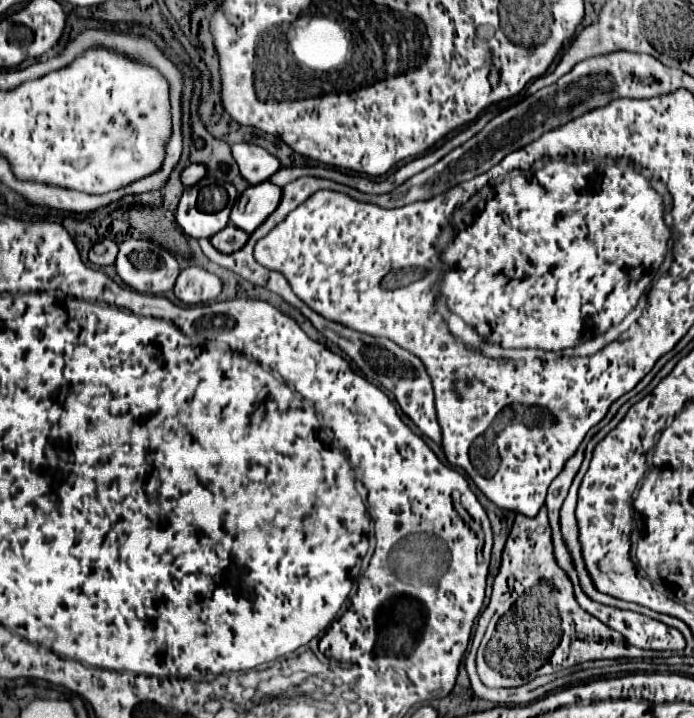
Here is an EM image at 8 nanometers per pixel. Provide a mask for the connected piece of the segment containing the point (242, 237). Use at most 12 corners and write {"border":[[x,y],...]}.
{"border":[[228,224],[210,238],[222,254],[232,254],[248,242],[248,234]]}

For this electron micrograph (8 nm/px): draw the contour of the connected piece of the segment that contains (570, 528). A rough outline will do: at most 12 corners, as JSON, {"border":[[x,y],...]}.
{"border":[[578,484],[564,504],[564,540],[574,552],[580,544],[576,504]]}

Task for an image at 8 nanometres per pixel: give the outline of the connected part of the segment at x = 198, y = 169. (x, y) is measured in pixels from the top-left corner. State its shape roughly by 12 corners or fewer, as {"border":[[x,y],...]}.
{"border":[[202,164],[182,170],[182,184],[194,186],[206,174]]}

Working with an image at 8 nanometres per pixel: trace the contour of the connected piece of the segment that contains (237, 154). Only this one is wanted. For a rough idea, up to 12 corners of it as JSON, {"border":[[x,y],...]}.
{"border":[[232,144],[248,184],[266,182],[278,158],[256,144]]}

